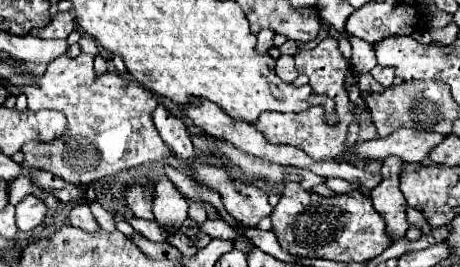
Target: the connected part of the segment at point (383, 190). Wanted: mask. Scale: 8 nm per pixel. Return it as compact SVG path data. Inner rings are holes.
M387 158L383 160L381 168L381 182L371 190L371 200L375 210L383 216L385 226L387 226L387 236L391 242L397 242L405 238L405 232L409 228L407 224L407 202L403 192L399 190L399 172L403 168L403 162L399 158ZM385 162L389 164L387 174L385 172Z

